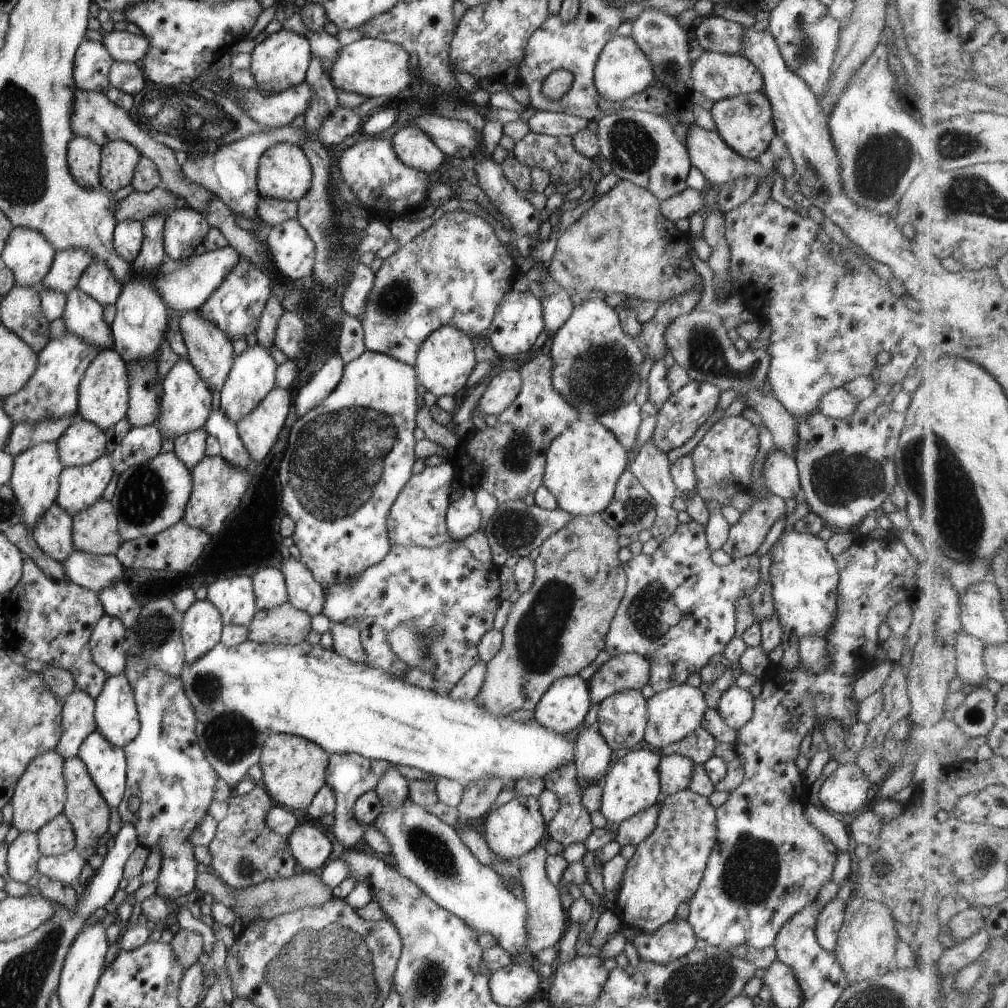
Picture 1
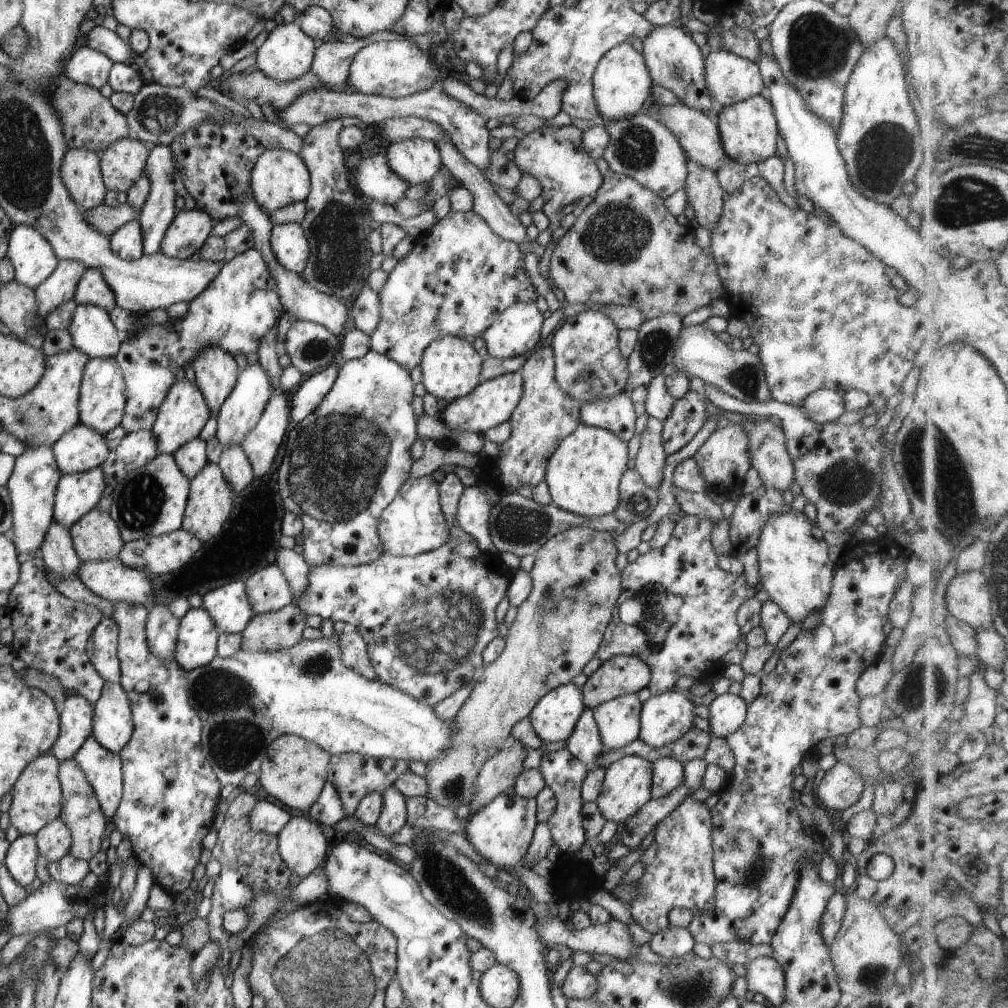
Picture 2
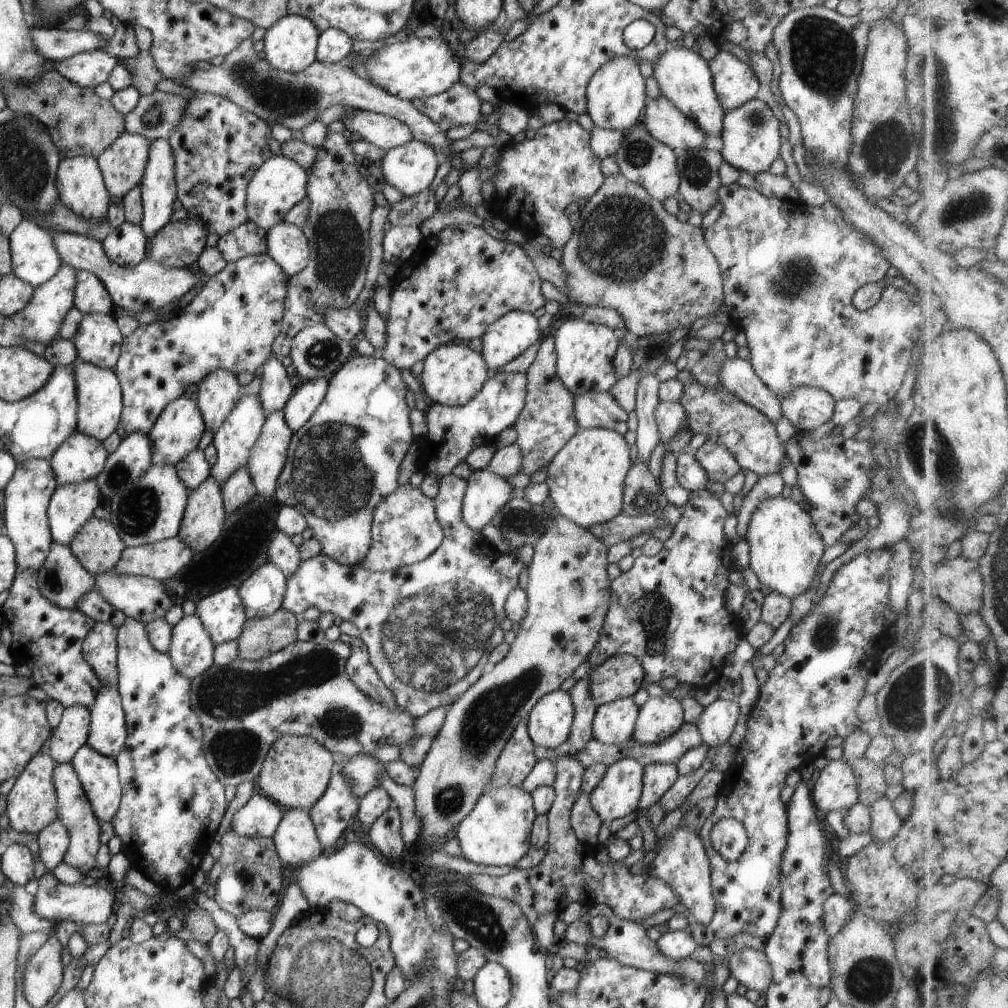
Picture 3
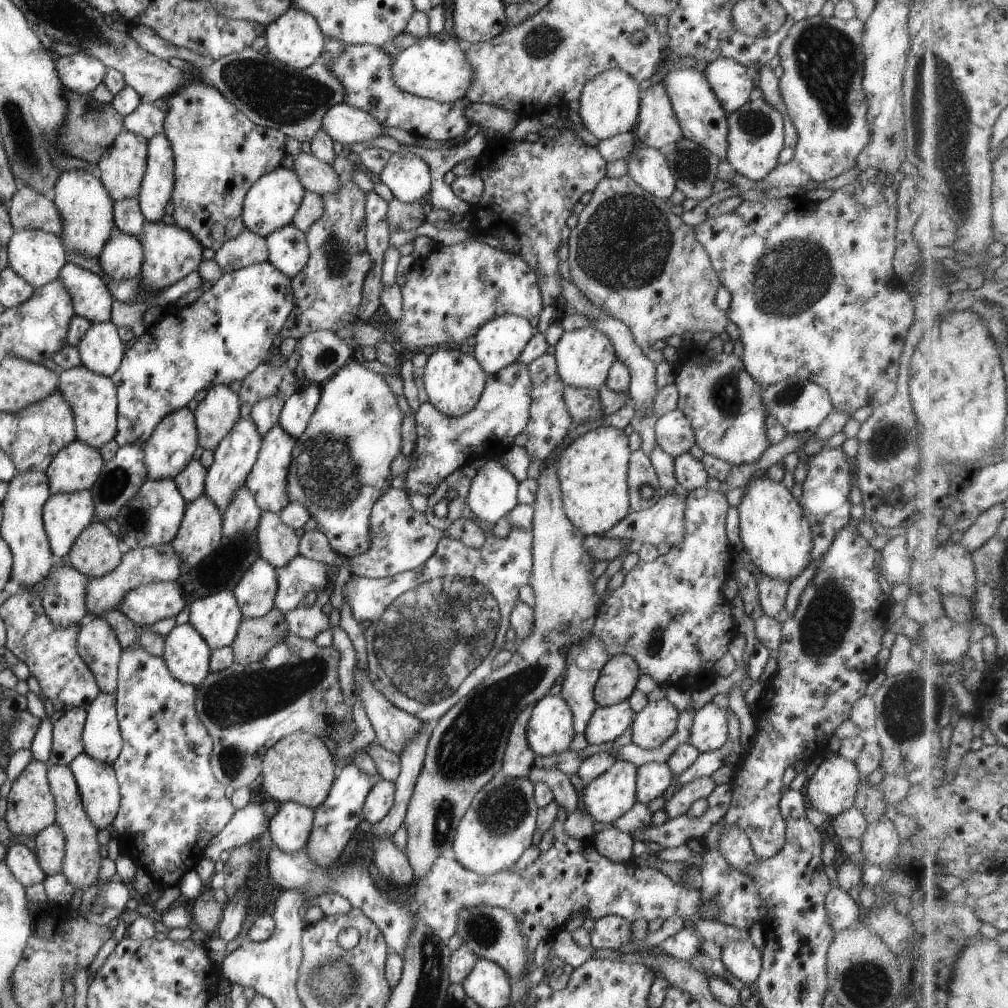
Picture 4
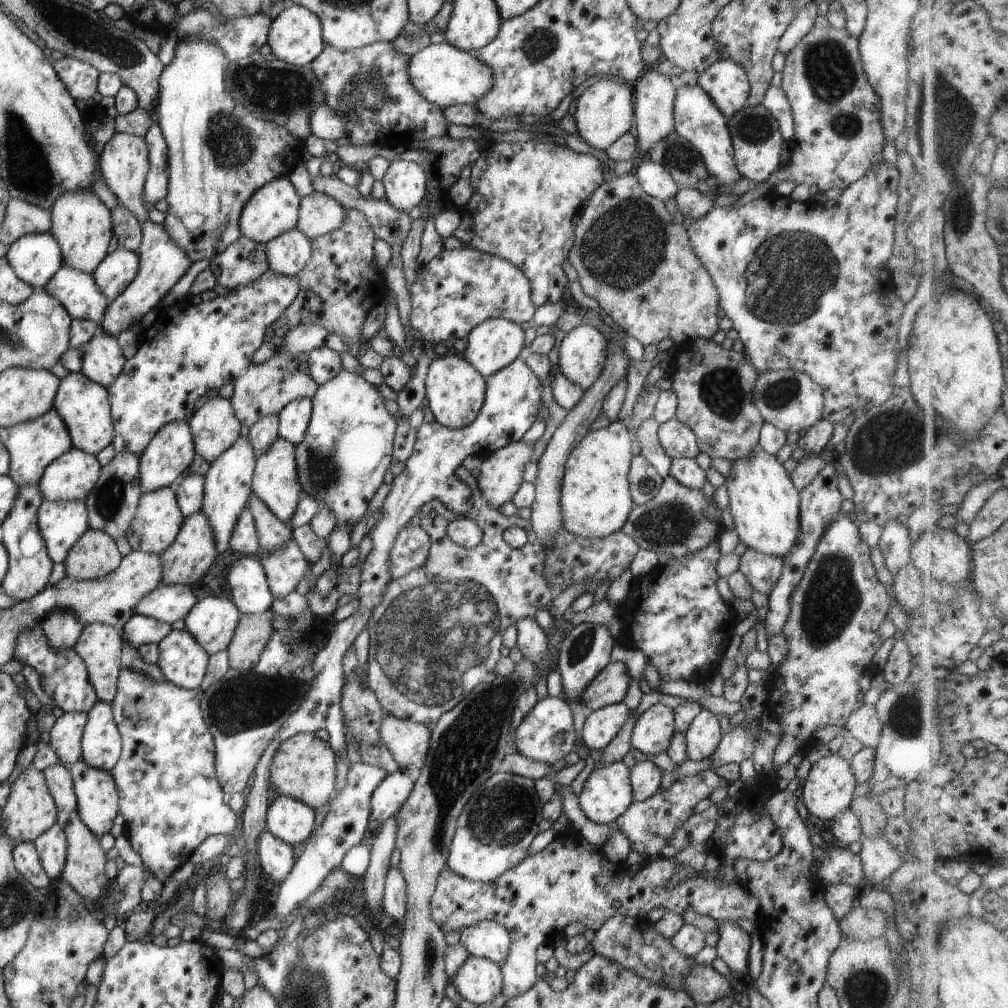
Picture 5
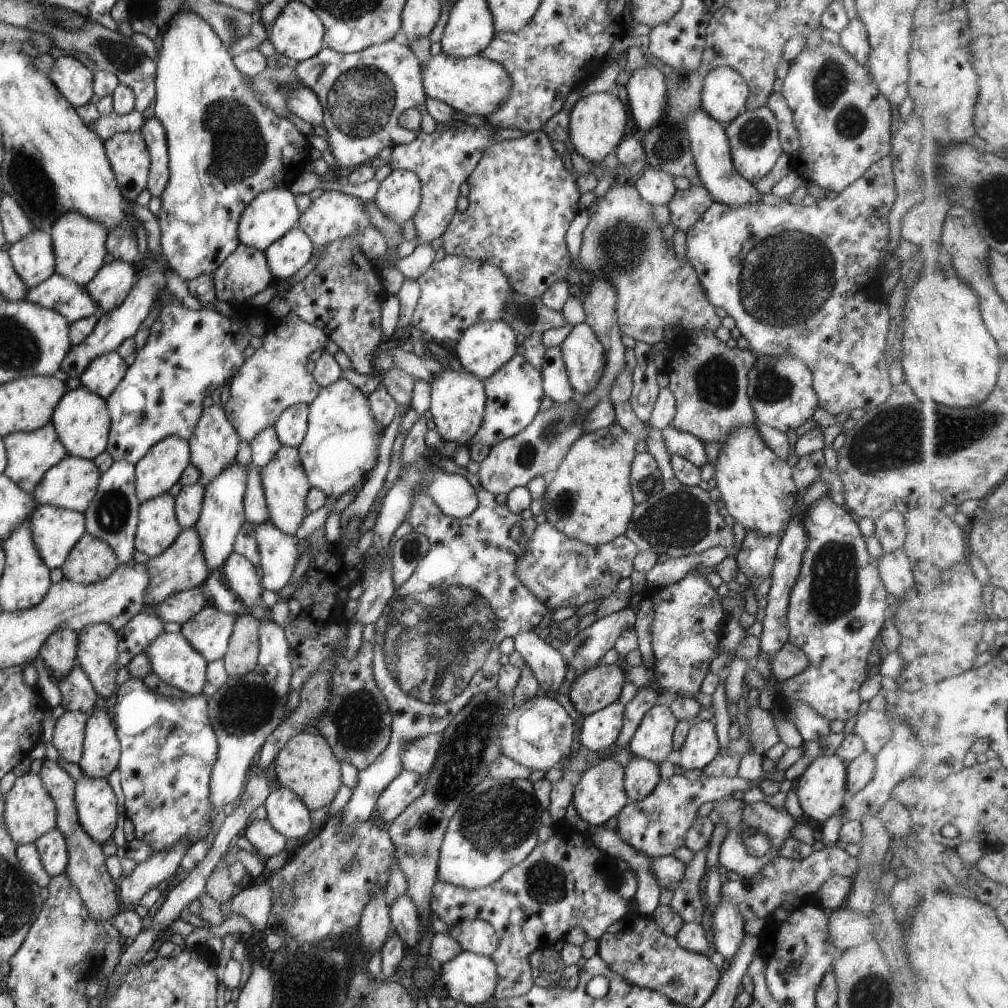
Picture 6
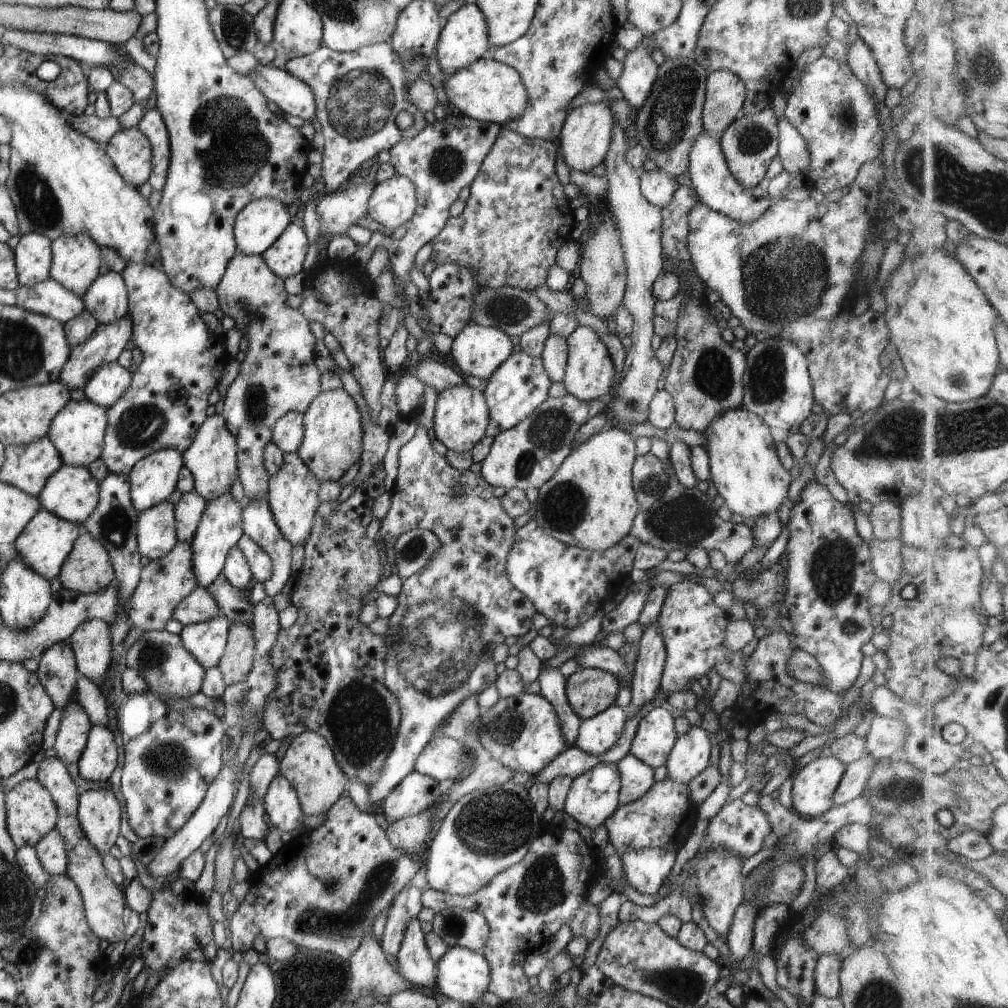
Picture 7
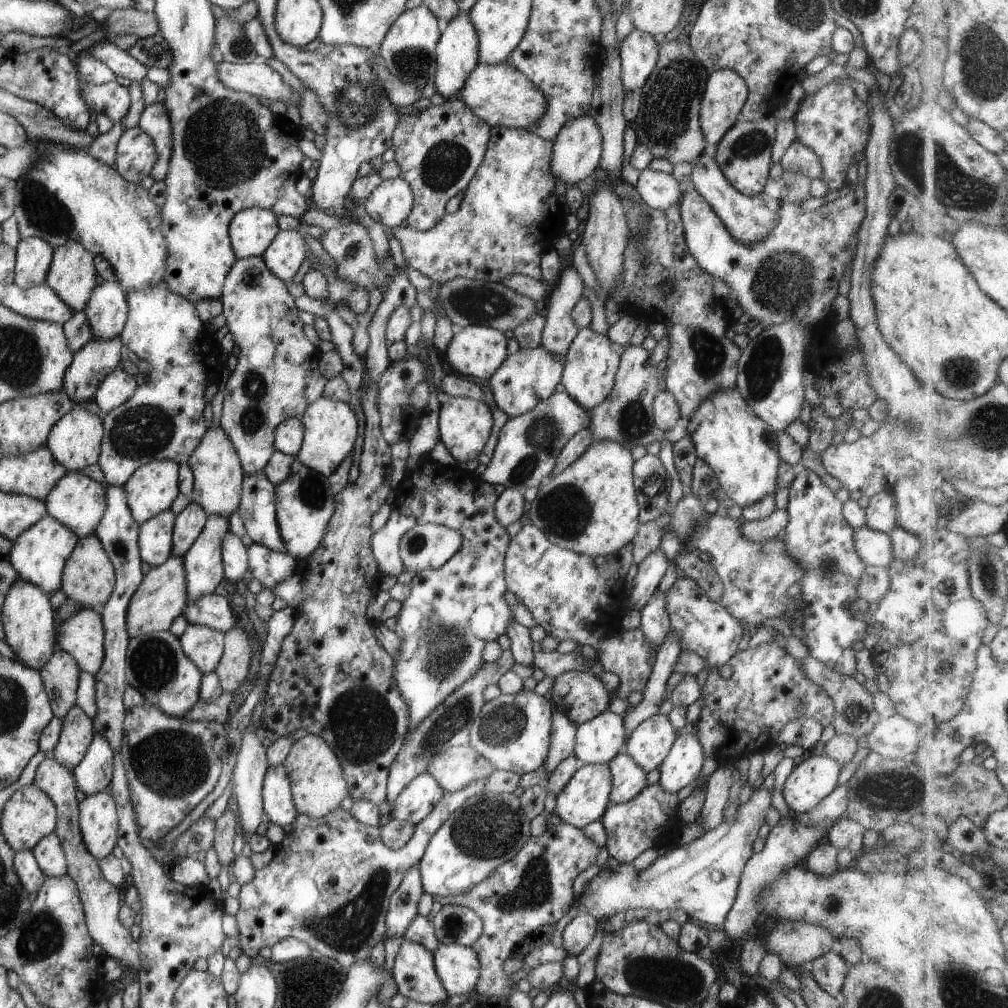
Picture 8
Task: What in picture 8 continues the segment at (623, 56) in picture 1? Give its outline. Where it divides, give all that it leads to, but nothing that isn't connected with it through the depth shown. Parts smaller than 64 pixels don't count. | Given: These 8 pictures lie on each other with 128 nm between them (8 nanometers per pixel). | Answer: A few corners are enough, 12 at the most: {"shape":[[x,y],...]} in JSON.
{"shape":[[593,117],[568,120],[552,141],[550,174],[573,186],[598,168]]}

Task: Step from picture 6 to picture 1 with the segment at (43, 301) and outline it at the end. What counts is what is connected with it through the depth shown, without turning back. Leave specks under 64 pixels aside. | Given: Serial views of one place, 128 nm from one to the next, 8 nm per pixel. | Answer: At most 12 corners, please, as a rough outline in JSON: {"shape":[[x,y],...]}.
{"shape":[[93,258],[76,287],[101,306],[121,292],[107,265]]}

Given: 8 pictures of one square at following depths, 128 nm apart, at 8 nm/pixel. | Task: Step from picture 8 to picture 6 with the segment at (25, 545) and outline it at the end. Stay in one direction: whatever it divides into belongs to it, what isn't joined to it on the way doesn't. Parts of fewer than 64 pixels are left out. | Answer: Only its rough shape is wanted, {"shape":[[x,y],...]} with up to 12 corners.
{"shape":[[36,505],[28,521],[37,554],[60,568],[86,532],[82,513]]}

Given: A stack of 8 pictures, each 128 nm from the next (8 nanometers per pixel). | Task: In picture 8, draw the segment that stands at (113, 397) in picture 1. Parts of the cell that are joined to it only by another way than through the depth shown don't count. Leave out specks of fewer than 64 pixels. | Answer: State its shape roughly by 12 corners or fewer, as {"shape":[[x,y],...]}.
{"shape":[[74,403],[45,446],[67,471],[98,462],[102,420]]}

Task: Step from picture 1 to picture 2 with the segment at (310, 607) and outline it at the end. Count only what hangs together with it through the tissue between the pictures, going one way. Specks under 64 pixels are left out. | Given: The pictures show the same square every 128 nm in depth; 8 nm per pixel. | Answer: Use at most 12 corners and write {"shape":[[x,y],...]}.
{"shape":[[278,547],[274,564],[286,578],[292,598],[306,587],[310,571],[303,555]]}

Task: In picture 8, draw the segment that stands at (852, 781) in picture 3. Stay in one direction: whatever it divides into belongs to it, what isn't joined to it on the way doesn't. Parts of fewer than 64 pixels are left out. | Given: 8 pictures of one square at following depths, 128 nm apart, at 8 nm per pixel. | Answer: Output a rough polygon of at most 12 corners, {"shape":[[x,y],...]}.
{"shape":[[825,754],[796,760],[782,786],[786,805],[807,812],[837,786]]}

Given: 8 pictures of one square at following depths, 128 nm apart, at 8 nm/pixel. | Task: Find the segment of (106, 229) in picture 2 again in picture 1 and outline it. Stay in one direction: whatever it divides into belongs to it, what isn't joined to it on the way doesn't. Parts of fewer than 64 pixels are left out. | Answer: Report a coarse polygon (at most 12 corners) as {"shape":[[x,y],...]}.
{"shape":[[161,186],[116,202],[115,222],[142,223],[171,211],[179,198]]}

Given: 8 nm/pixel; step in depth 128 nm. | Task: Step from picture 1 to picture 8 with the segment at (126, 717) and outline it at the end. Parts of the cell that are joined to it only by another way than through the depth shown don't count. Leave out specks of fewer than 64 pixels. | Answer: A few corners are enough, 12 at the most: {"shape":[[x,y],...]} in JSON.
{"shape":[[94,733],[72,771],[86,796],[106,791],[113,751]]}

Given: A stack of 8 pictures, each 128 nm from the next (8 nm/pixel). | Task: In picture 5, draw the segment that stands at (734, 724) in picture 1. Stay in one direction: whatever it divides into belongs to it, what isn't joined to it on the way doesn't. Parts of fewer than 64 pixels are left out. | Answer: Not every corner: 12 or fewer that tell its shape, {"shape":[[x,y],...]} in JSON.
{"shape":[[701,712],[684,732],[687,760],[703,760],[717,748],[719,720]]}

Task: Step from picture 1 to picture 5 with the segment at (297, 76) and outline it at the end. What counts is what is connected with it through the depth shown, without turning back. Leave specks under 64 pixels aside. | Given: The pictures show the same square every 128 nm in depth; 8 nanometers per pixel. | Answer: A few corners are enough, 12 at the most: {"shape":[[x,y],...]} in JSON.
{"shape":[[289,3],[270,22],[277,59],[311,62],[325,45],[321,22]]}

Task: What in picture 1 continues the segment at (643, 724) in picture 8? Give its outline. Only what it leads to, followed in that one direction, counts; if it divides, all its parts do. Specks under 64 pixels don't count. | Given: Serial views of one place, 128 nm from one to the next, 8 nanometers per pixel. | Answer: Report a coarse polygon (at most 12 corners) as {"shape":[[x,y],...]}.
{"shape":[[684,682],[646,700],[642,739],[659,749],[700,726],[704,694]]}

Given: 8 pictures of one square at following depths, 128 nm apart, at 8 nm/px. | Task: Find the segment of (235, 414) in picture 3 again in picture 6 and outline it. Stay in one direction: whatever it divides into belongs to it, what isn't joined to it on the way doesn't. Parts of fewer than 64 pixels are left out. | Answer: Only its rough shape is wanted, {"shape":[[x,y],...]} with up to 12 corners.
{"shape":[[246,466],[204,486],[192,528],[207,570],[232,553],[246,521]]}

